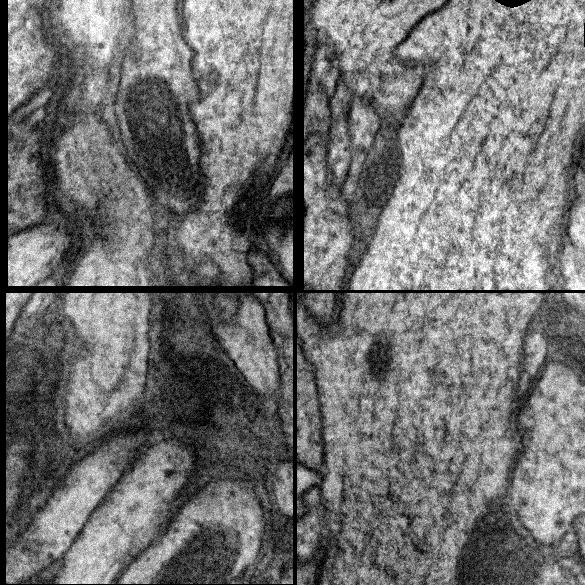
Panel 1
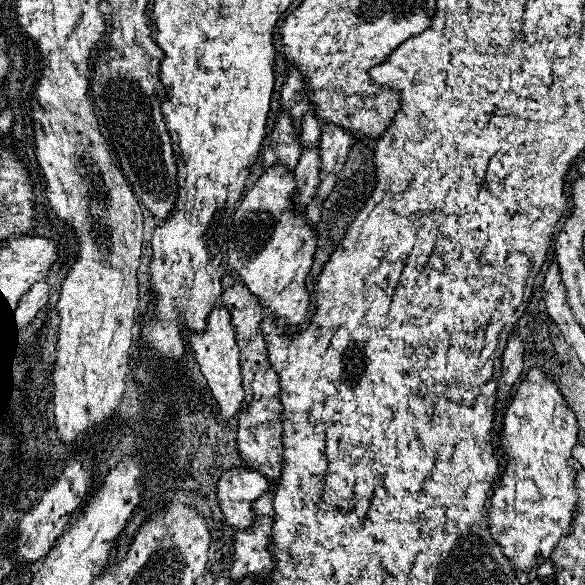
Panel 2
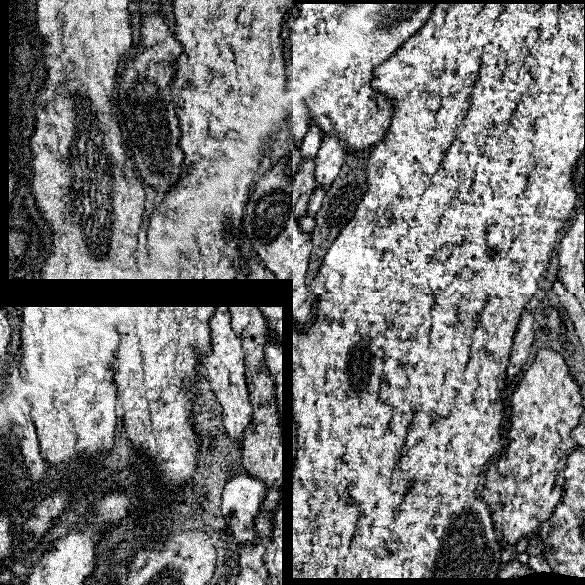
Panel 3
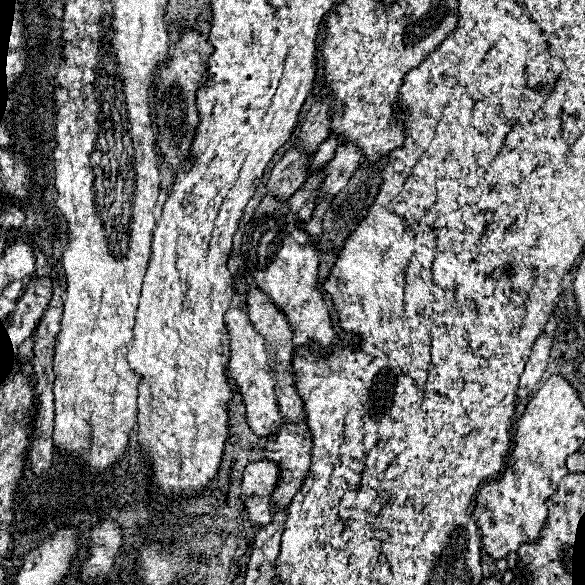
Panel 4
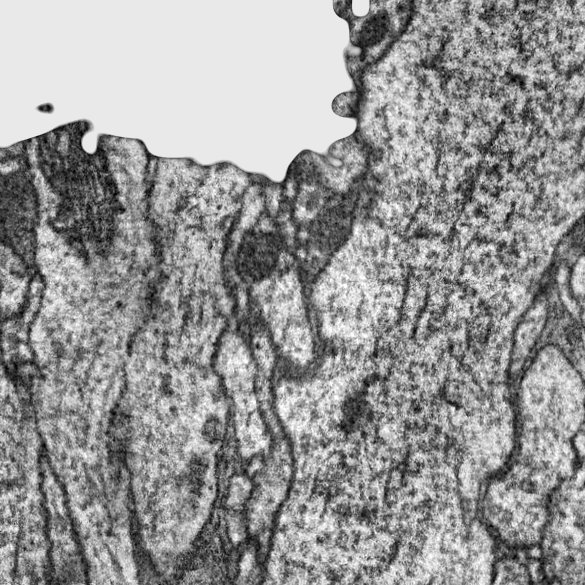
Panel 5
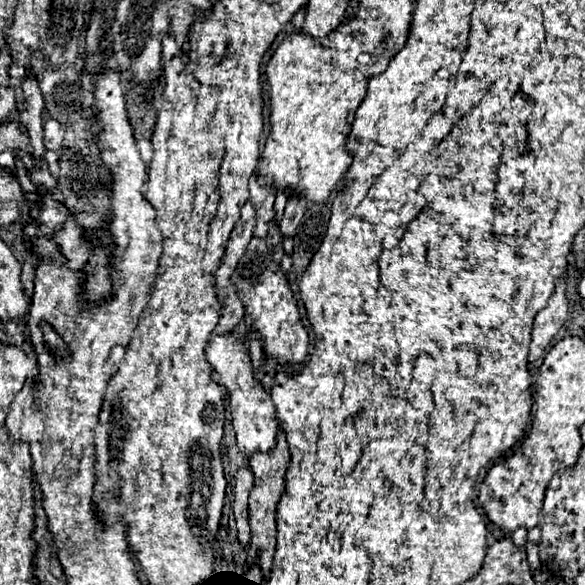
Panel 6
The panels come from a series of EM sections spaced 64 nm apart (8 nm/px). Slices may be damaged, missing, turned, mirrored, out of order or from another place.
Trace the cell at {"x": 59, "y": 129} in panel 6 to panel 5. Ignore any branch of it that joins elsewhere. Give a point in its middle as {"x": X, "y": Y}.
{"x": 63, "y": 146}

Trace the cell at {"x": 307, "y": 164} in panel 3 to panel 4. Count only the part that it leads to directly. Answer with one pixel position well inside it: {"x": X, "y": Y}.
{"x": 304, "y": 201}

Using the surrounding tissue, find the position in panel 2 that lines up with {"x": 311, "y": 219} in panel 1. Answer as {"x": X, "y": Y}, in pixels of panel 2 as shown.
{"x": 279, "y": 227}

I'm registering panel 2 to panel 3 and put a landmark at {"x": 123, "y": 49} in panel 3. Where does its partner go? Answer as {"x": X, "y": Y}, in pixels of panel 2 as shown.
{"x": 101, "y": 50}

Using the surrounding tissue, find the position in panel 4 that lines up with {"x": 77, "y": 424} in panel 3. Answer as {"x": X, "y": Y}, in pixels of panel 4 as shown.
{"x": 96, "y": 399}

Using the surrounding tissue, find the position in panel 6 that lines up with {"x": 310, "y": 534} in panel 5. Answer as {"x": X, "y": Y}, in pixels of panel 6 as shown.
{"x": 307, "y": 531}

